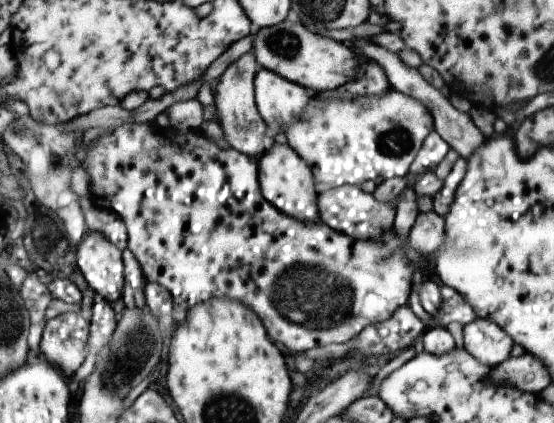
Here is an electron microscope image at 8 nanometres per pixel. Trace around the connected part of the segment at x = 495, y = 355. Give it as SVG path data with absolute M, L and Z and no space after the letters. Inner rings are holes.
M474 318L462 328L462 337L465 351L488 368L510 357L512 339L495 322Z

